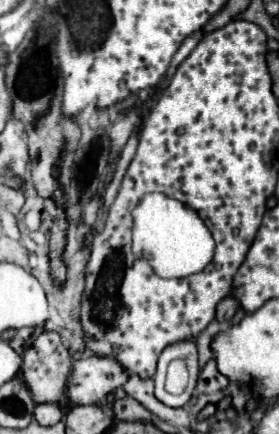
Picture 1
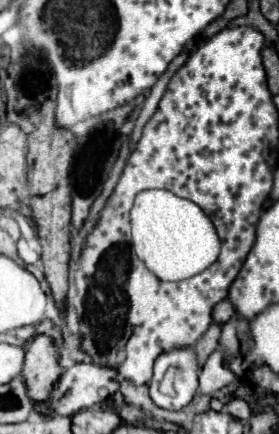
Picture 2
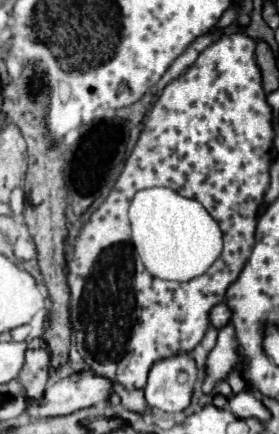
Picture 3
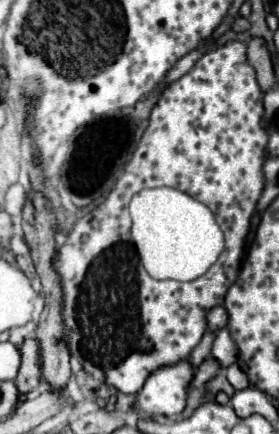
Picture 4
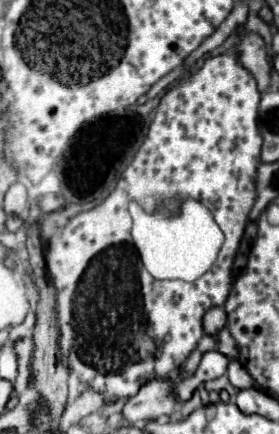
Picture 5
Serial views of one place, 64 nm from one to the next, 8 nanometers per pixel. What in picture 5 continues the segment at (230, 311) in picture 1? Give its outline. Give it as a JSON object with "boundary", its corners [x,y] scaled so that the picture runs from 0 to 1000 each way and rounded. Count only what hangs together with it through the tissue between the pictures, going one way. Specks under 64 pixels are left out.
{"boundary":[[[774,705],[774,710],[753,710],[731,724],[731,765],[738,770],[774,774],[803,751],[810,751],[810,719],[803,719],[803,710]]]}

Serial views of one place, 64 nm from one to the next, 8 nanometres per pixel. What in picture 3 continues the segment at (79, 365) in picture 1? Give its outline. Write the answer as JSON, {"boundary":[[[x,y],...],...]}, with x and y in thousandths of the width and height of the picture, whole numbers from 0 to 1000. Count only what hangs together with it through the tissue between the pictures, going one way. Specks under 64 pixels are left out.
{"boundary":[[[337,857],[265,862],[172,889],[151,917],[100,926],[93,949],[143,963],[258,954],[287,940],[315,940],[358,922],[380,922],[394,894],[394,876],[373,876],[373,866],[344,866]]]}

